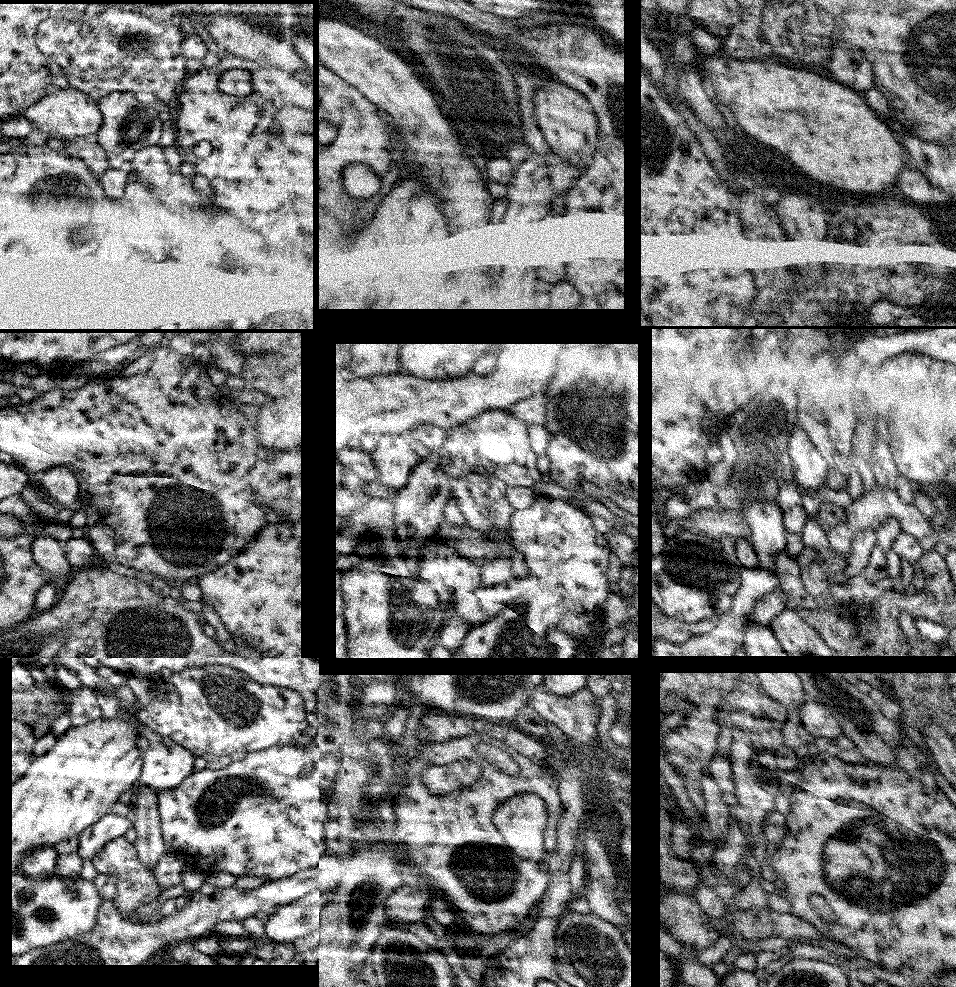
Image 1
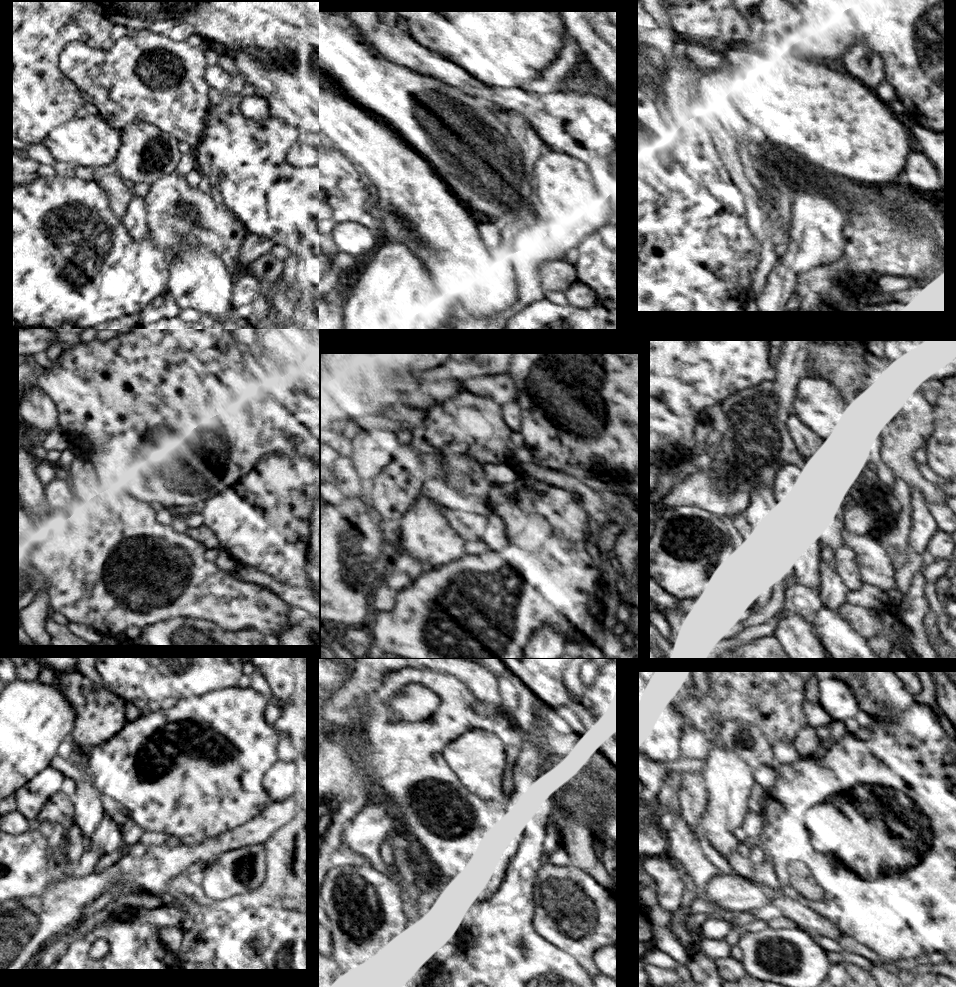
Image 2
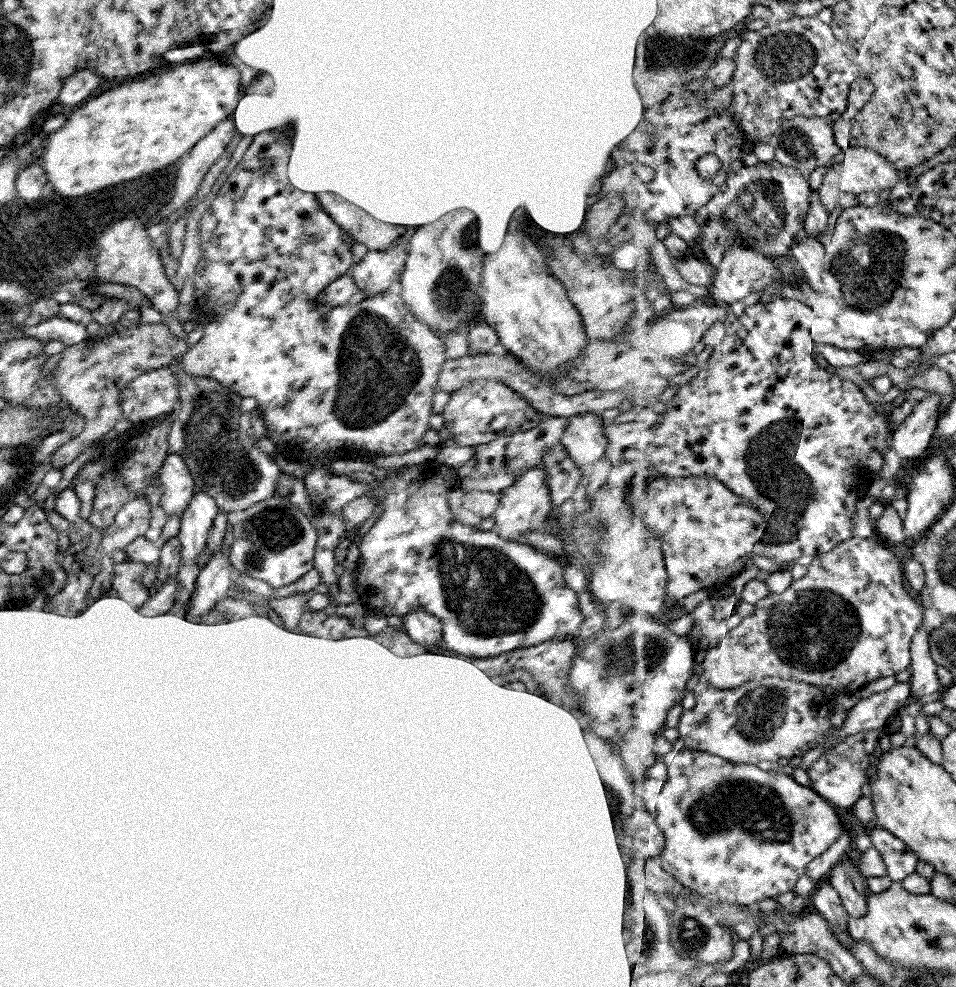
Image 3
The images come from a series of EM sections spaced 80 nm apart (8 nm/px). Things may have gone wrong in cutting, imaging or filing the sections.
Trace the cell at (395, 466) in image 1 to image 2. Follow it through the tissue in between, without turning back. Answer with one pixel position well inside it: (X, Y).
(374, 449)

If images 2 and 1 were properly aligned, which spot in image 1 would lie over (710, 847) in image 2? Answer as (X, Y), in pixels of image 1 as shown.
(737, 881)

